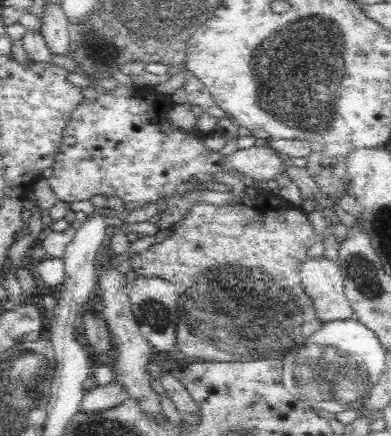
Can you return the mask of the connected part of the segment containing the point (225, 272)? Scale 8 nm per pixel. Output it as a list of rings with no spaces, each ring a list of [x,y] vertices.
[[[263,192],[256,195],[256,197],[250,197],[250,199],[237,199],[228,206],[218,207],[206,202],[197,203],[190,209],[189,214],[183,218],[182,224],[178,224],[171,229],[169,239],[152,245],[147,251],[135,255],[131,259],[131,270],[136,271],[140,278],[165,279],[176,288],[178,299],[175,302],[178,325],[176,325],[175,349],[182,352],[189,361],[208,362],[209,360],[219,360],[220,362],[240,362],[245,360],[266,360],[269,358],[282,359],[289,350],[299,346],[305,339],[308,339],[308,336],[316,333],[323,324],[317,318],[312,300],[301,286],[301,275],[299,274],[300,264],[308,259],[307,253],[318,240],[319,238],[314,232],[307,213],[301,207],[289,203],[281,196]]]

